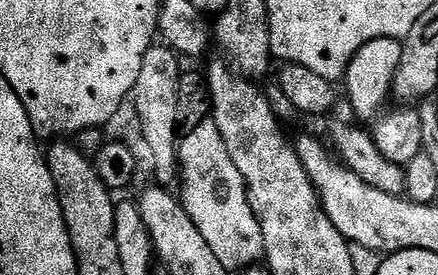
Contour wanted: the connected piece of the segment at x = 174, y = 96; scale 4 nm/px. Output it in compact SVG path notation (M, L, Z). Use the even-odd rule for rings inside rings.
M167 45L152 47L140 56L138 77L130 87L130 103L136 106L140 118L140 135L152 154L152 167L156 170L155 182L171 185L178 179L180 157L178 154L178 85L182 74L181 56Z

